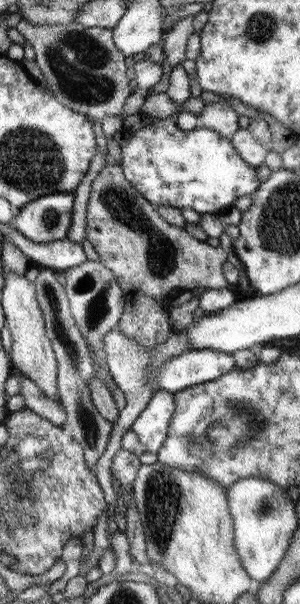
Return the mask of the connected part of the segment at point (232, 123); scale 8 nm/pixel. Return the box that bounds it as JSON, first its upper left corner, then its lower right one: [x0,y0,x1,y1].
[201,99,240,139]

